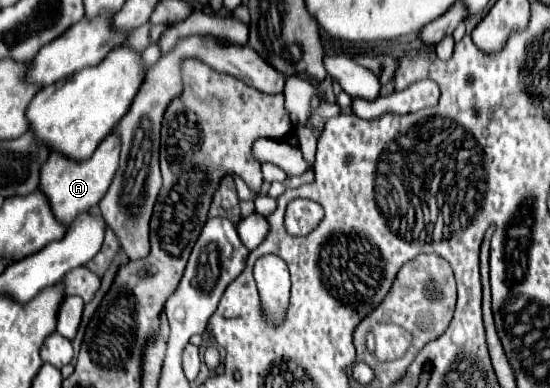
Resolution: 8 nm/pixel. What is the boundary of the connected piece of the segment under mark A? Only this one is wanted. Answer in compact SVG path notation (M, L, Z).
M112 133L98 145L94 155L86 163L78 163L78 165L64 163L64 159L58 159L58 155L50 155L46 163L40 167L38 189L48 197L54 217L64 227L70 227L78 215L94 211L98 207L102 195L108 191L112 183L114 171L118 167L118 155L120 155L120 139Z

